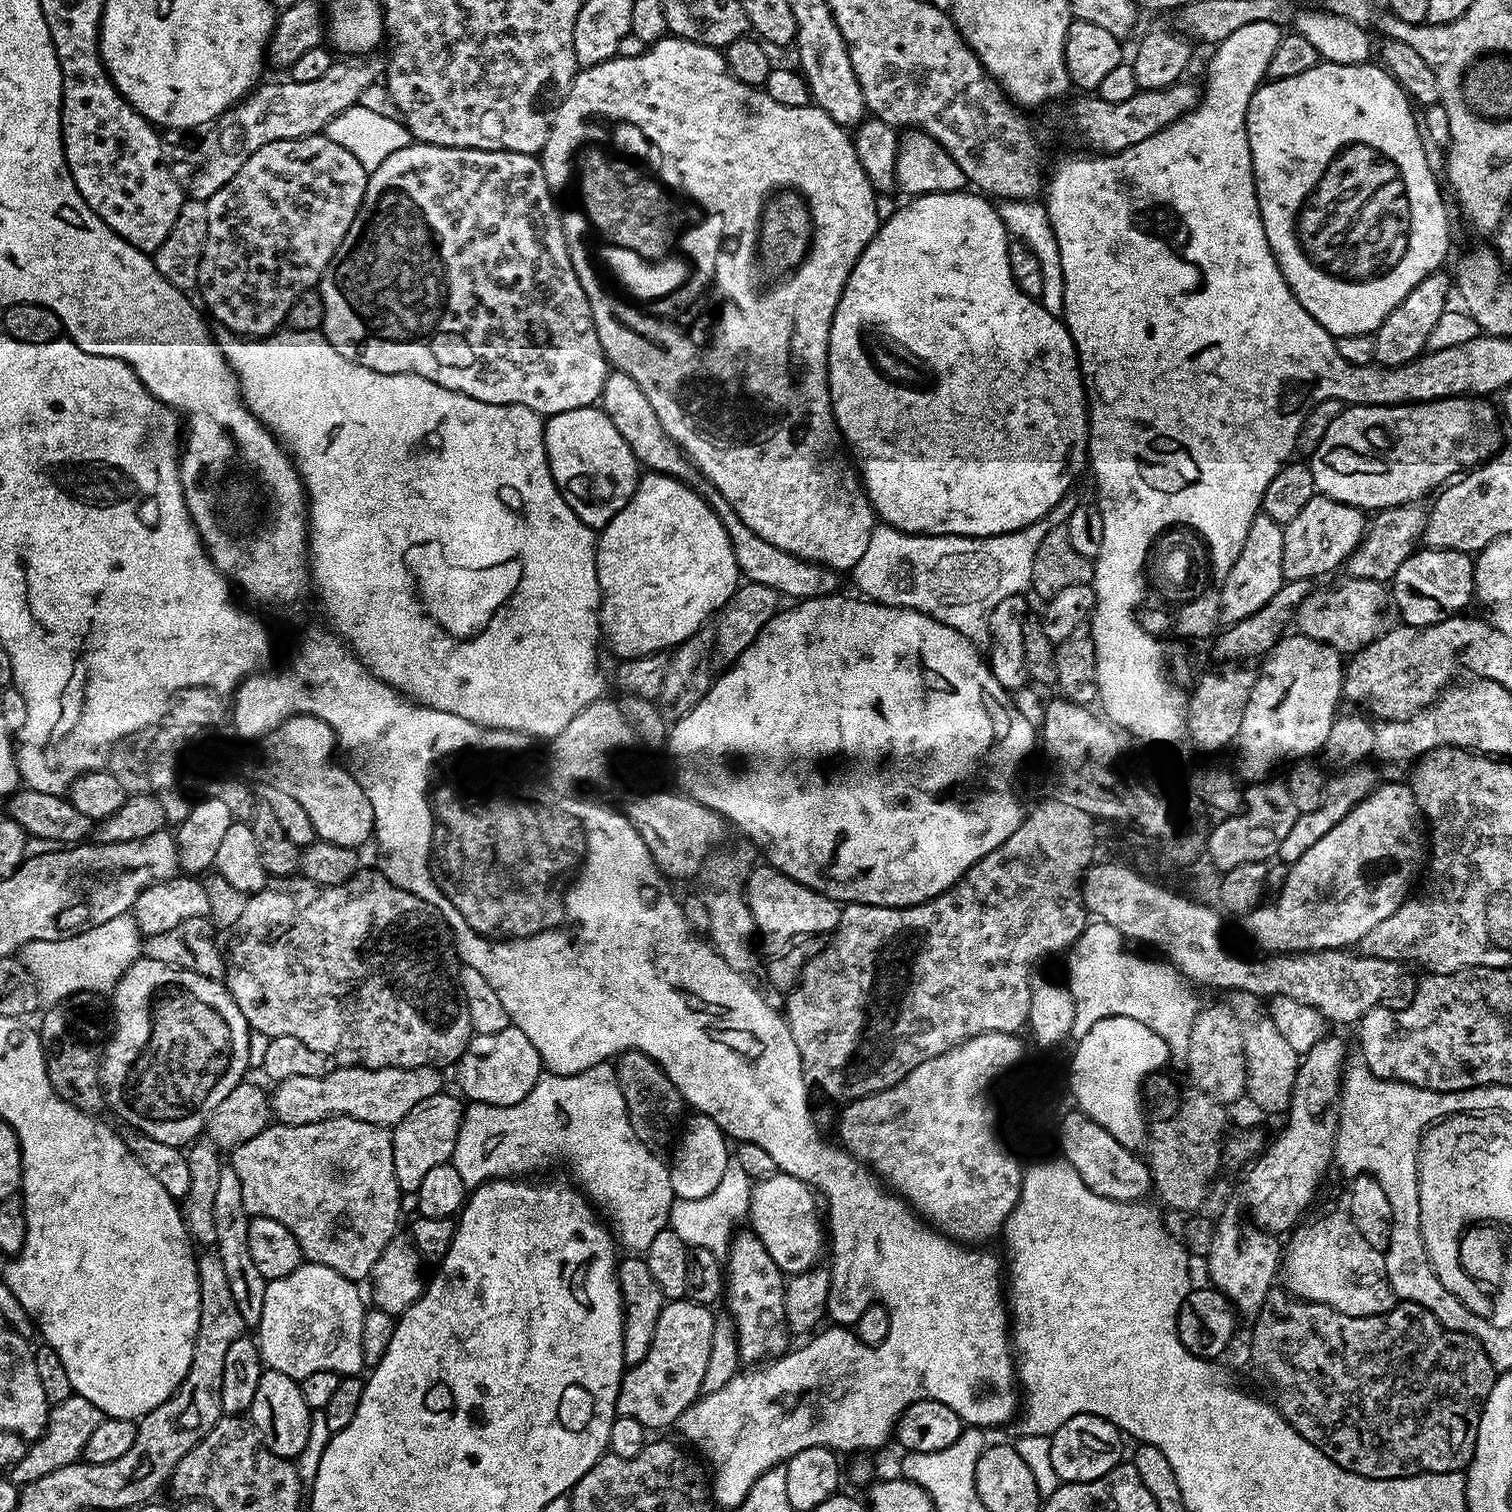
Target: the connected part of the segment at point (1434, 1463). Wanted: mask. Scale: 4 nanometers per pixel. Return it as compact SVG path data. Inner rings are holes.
M1273 1290L1269 1292L1267 1298L1262 1302L1258 1314L1251 1321L1252 1360L1256 1363L1258 1371L1265 1372L1265 1374L1268 1375L1268 1384L1272 1387L1273 1394L1276 1395L1276 1400L1274 1399L1276 1411L1280 1413L1280 1417L1289 1424L1303 1440L1310 1442L1310 1446L1314 1446L1322 1454L1326 1454L1326 1458L1330 1458L1330 1462L1342 1466L1342 1470L1353 1472L1359 1476L1365 1476L1367 1480L1401 1480L1403 1476L1420 1476L1424 1472L1460 1472L1461 1470L1467 1469L1468 1465L1472 1462L1472 1451L1476 1449L1476 1423L1480 1420L1480 1411L1484 1408L1484 1399L1490 1394L1492 1381L1494 1379L1494 1367L1492 1358L1489 1355L1489 1349L1485 1348L1475 1336L1467 1336L1464 1332L1455 1332L1454 1330L1444 1328L1438 1318L1434 1317L1429 1310L1424 1309L1418 1304L1397 1302L1393 1304L1389 1312L1383 1312L1382 1314L1374 1314L1373 1316L1347 1316L1325 1304L1301 1302L1299 1299L1285 1294L1283 1291L1280 1291L1281 1293L1279 1291L1280 1290Z

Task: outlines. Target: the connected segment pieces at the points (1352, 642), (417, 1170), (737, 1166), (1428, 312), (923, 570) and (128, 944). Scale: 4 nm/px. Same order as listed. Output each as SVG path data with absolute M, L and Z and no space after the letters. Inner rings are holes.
M1351 578L1345 581L1337 588L1309 591L1307 598L1296 608L1294 624L1299 635L1329 644L1335 652L1355 654L1368 644L1373 644L1385 631L1384 607L1389 607L1390 596L1381 581Z
M441 1092L418 1102L418 1105L391 1129L395 1174L401 1193L415 1194L428 1171L434 1170L434 1166L442 1166L451 1161L464 1109L463 1101L461 1103L454 1095Z
M735 1158L729 1159L726 1174L722 1174L722 1182L718 1182L718 1190L714 1190L714 1194L706 1194L706 1198L673 1199L668 1215L672 1232L678 1234L689 1248L705 1248L715 1256L723 1257L737 1231L736 1223L747 1217L753 1183L746 1170L742 1170L742 1165Z
M1447 271L1432 272L1382 322L1382 326L1374 333L1376 337L1376 358L1375 363L1385 368L1397 368L1399 364L1406 364L1415 360L1427 349L1430 330L1438 323L1438 318L1449 307L1448 288L1450 292L1450 276Z
M1065 498L1054 506L1046 519L1017 532L997 536L915 536L909 532L899 532L889 524L880 522L873 528L862 558L858 558L858 562L851 568L850 577L856 583L855 591L861 597L874 600L877 604L888 604L891 608L912 608L915 612L926 614L958 630L973 644L988 646L992 643L990 614L994 606L998 606L998 602L1002 602L1004 598L1019 596L1031 589L1034 550L1038 550L1038 542L1046 538L1050 525L1063 525L1076 506L1075 499Z
M131 915L114 918L107 926L91 928L79 938L35 940L22 950L23 959L36 976L41 997L48 1002L59 1002L79 992L108 994L126 974L135 960L141 959L139 924Z

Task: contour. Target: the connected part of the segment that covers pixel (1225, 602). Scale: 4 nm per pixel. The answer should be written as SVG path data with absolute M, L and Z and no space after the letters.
M1257 514L1250 522L1250 530L1246 534L1246 540L1242 542L1242 552L1230 566L1230 574L1222 581L1218 591L1220 593L1221 614L1228 622L1235 622L1244 618L1250 618L1252 614L1258 614L1274 594L1286 583L1282 570L1282 558L1284 557L1284 530L1282 525L1274 522L1274 518Z

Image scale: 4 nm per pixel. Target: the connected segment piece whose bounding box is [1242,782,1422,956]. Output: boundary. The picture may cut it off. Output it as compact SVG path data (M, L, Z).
M1381 783L1375 792L1369 794L1362 802L1358 802L1354 806L1354 810L1350 810L1350 814L1346 814L1334 826L1334 830L1330 830L1330 834L1325 834L1315 846L1310 846L1310 850L1306 850L1306 854L1302 854L1302 858L1298 858L1298 862L1291 864L1287 878L1285 878L1284 883L1278 889L1280 897L1273 904L1264 902L1253 908L1252 911L1243 913L1242 920L1244 920L1245 934L1264 951L1261 953L1274 956L1286 956L1294 952L1325 952L1331 948L1348 950L1353 946L1359 945L1360 940L1366 938L1366 934L1370 934L1370 930L1374 930L1374 926L1378 926L1378 922L1390 918L1390 914L1394 914L1394 910L1398 910L1409 895L1408 879L1412 876L1412 863L1419 858L1420 848L1422 852L1422 828L1416 825L1416 820L1419 821L1420 819L1420 808L1416 804L1416 790L1411 783Z

